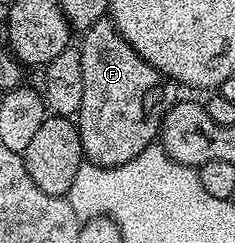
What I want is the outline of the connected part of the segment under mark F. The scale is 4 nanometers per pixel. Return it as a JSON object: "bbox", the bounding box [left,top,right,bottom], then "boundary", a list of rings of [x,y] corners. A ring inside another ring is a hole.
{"bbox":[78,18,170,168],"boundary":[[[105,18],[94,22],[94,26],[83,29],[84,36],[78,41],[82,58],[82,106],[78,113],[80,141],[84,147],[85,157],[93,164],[101,164],[103,168],[116,168],[120,164],[130,162],[142,154],[142,150],[153,147],[160,134],[160,123],[170,107],[166,77],[150,62],[146,62],[122,38],[111,19]]]}

